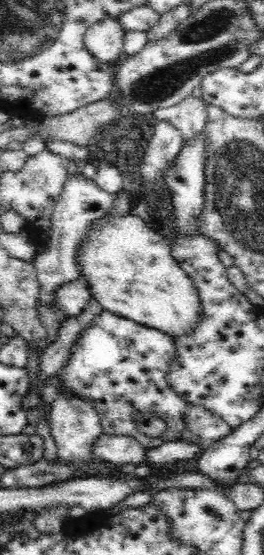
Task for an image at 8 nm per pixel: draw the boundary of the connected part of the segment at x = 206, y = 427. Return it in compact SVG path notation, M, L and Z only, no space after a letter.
M189 405L188 408L185 419L187 428L196 433L203 443L216 443L233 433L234 429L222 418L210 413L204 407Z

